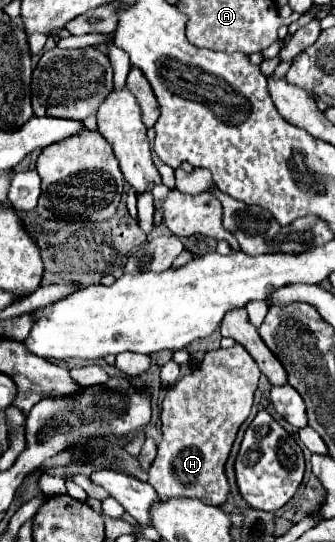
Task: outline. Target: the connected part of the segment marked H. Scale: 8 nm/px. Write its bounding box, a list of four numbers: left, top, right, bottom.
[147,344,259,506]

